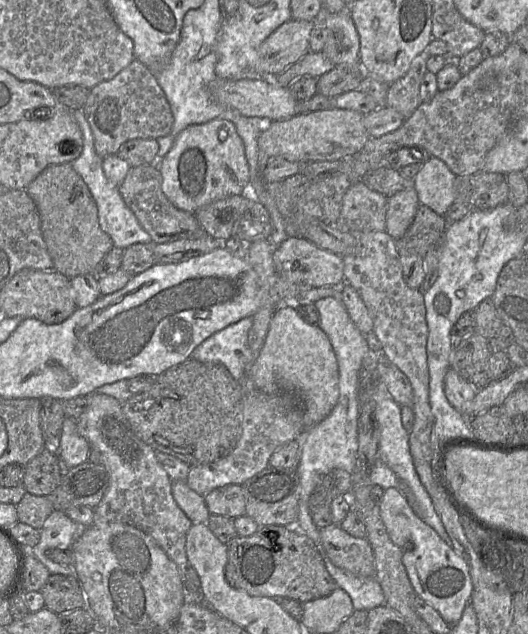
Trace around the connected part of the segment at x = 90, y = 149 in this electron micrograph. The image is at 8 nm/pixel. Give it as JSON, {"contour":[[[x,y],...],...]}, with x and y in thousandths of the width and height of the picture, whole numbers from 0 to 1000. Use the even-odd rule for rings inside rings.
{"contour":[[[157,174],[134,175],[155,207],[159,222],[153,244],[134,259],[142,270],[153,276],[182,317],[191,360],[210,374],[216,388],[233,394],[252,385],[288,383],[284,371],[273,363],[254,336],[235,319],[225,295],[218,293],[201,279],[195,268],[195,251],[180,238],[176,210]]]}

